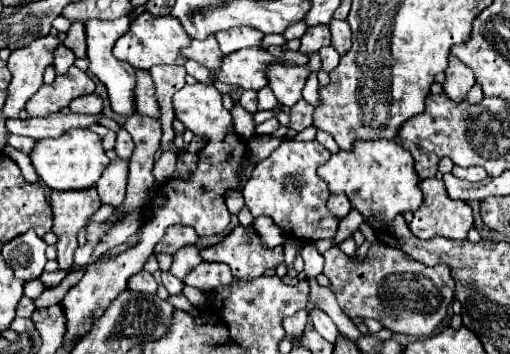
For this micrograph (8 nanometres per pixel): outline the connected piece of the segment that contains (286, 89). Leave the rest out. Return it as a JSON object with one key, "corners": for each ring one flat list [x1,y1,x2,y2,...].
{"corners":[[311,54,309,62,303,66,285,66,285,64,269,64,267,66,267,78,269,78,269,88,275,92,277,100,283,106,293,106,301,98,303,84,307,76,315,70,321,68,321,58,319,54]]}

